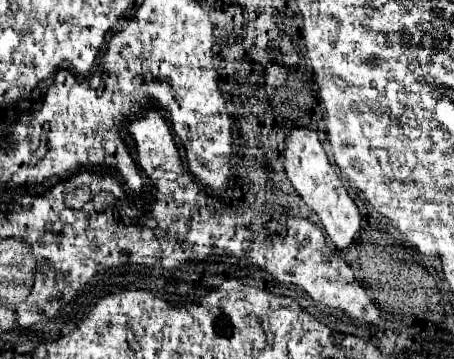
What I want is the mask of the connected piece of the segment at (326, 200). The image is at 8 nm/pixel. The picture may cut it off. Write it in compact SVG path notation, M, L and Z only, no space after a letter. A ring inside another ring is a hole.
M294 128L290 132L290 138L286 140L286 150L284 150L284 170L296 192L302 196L306 206L314 210L324 226L324 232L328 238L342 250L348 248L350 244L356 242L360 228L362 228L362 214L356 206L356 202L348 196L348 190L344 188L342 180L334 172L322 142L318 140L318 134L310 128Z

